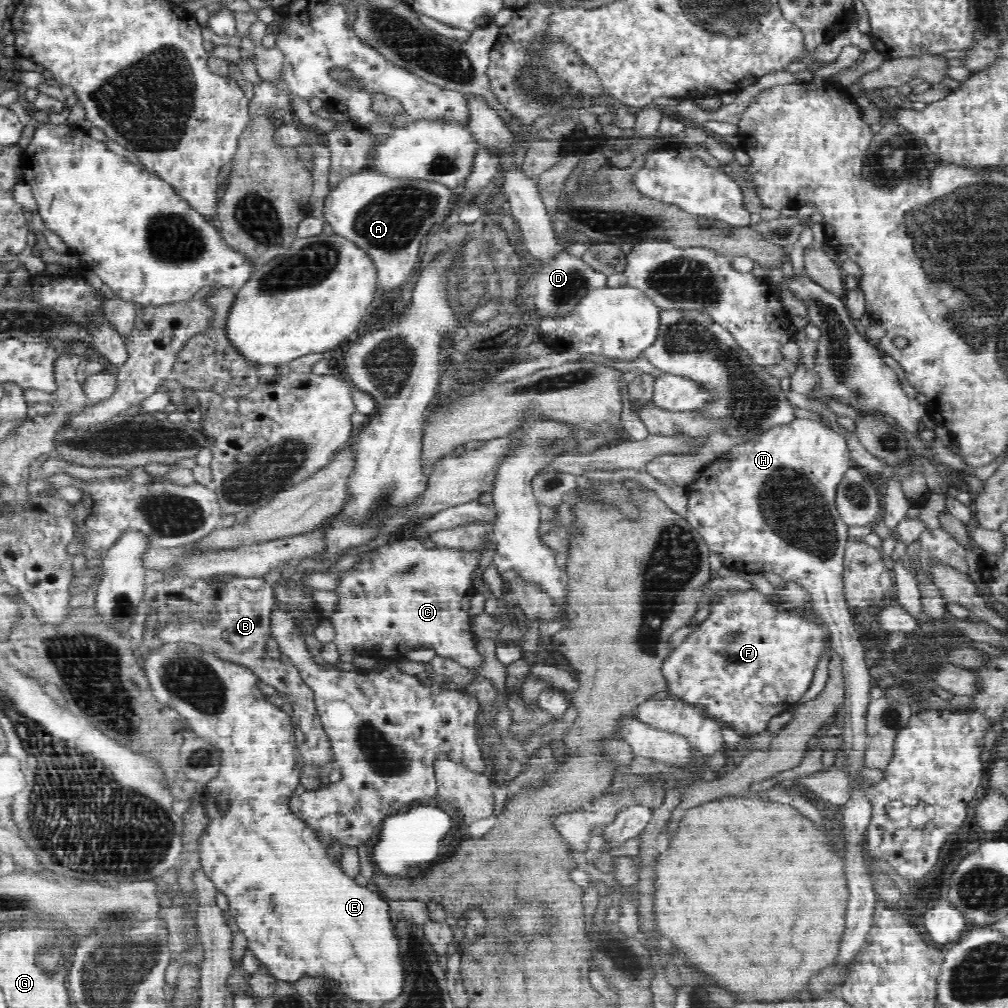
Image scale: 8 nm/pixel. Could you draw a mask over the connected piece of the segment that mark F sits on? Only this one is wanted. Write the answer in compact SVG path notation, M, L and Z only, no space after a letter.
M786 581L783 588L778 588L775 590L777 594L778 604L773 604L769 602L764 594L754 591L732 591L722 594L722 600L717 604L713 604L712 610L708 617L702 621L696 630L690 632L688 636L680 643L676 650L673 650L666 661L663 662L663 674L667 679L667 692L673 698L682 699L684 702L688 702L691 705L697 705L708 716L717 719L722 724L729 725L740 735L755 735L756 733L761 733L767 730L767 724L772 716L776 716L781 712L786 712L791 710L795 705L798 704L800 698L804 696L806 690L811 685L812 677L814 672L816 672L816 666L822 658L822 654L826 652L825 648L831 646L830 629L824 624L818 624L815 621L808 620L801 613L801 609L806 609L806 611L813 611L813 607L809 605L807 594L805 594L804 589L796 582Z

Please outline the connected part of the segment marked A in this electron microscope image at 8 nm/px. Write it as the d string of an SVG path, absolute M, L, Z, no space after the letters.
M364 168L338 183L324 201L324 222L335 234L360 247L377 269L383 296L390 296L414 270L420 242L434 224L443 224L455 196L447 186L430 179L398 177Z

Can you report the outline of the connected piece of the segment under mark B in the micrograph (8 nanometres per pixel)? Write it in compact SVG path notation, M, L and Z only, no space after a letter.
M231 576L223 583L220 582L220 598L217 601L219 610L216 624L201 624L199 620L185 620L176 617L173 623L166 623L157 629L155 636L163 644L190 642L194 643L211 655L218 655L221 659L246 667L261 682L274 686L277 692L282 693L285 700L290 702L292 714L299 721L300 728L305 735L305 741L297 745L298 756L302 757L306 765L324 766L332 754L327 732L318 716L313 690L302 682L299 670L294 666L282 663L280 659L272 659L265 653L266 639L271 636L270 617L276 606L274 600L274 585L268 584L262 578L244 578Z

